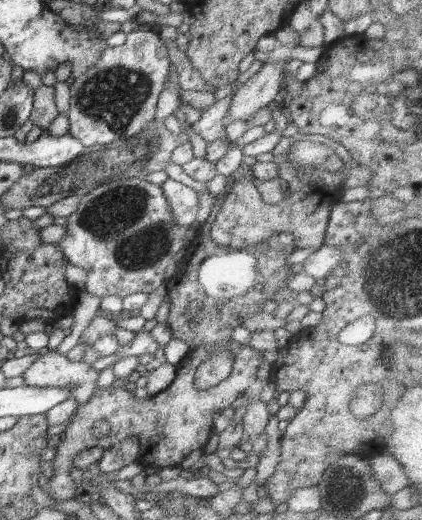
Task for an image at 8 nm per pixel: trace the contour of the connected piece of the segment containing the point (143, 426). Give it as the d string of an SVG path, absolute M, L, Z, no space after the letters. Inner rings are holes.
M231 339L221 341L221 346L231 351L233 356L233 371L218 386L209 390L198 390L194 386L196 367L207 360L209 348L199 345L190 349L178 363L176 378L173 383L161 393L151 395L146 400L139 400L126 388L109 386L104 390L97 389L86 404L78 405L76 412L70 417L69 425L63 432L63 440L57 444L57 454L52 461L53 475L47 478L47 494L57 502L68 501L76 497L76 484L69 475L74 467L74 457L85 448L110 448L115 442L120 442L129 436L137 436L141 451L139 462L143 467L152 465L157 469L165 466L173 467L183 461L191 452L202 449L207 443L209 434L214 431L213 418L224 414L236 399L243 396L257 379L259 365L263 362L263 354L249 344L241 344ZM97 421L107 421L111 432L102 438L91 434L93 424Z

